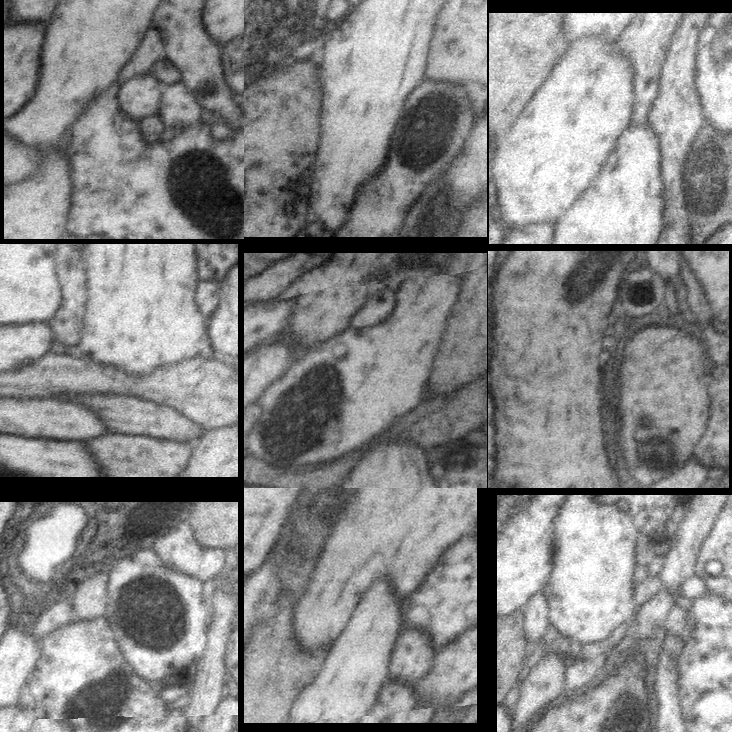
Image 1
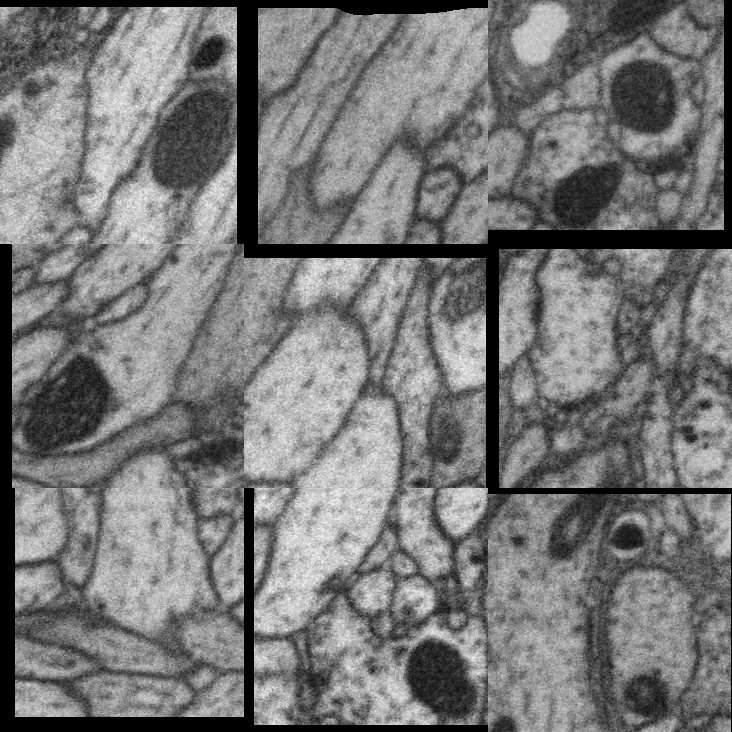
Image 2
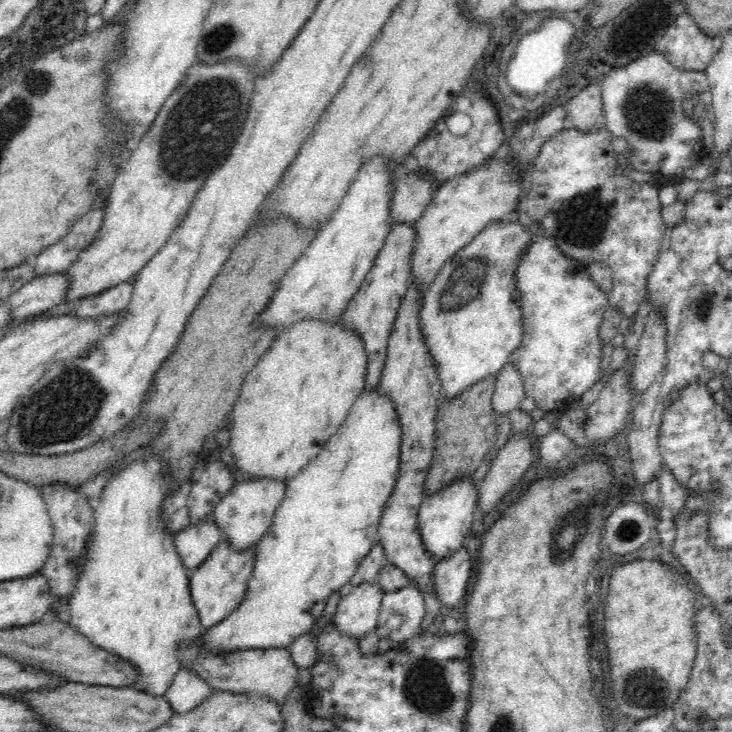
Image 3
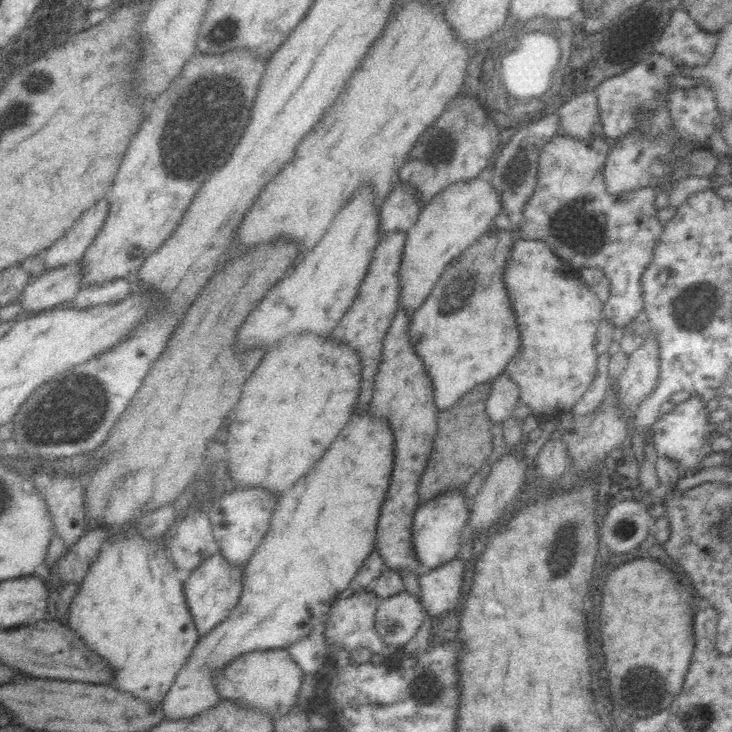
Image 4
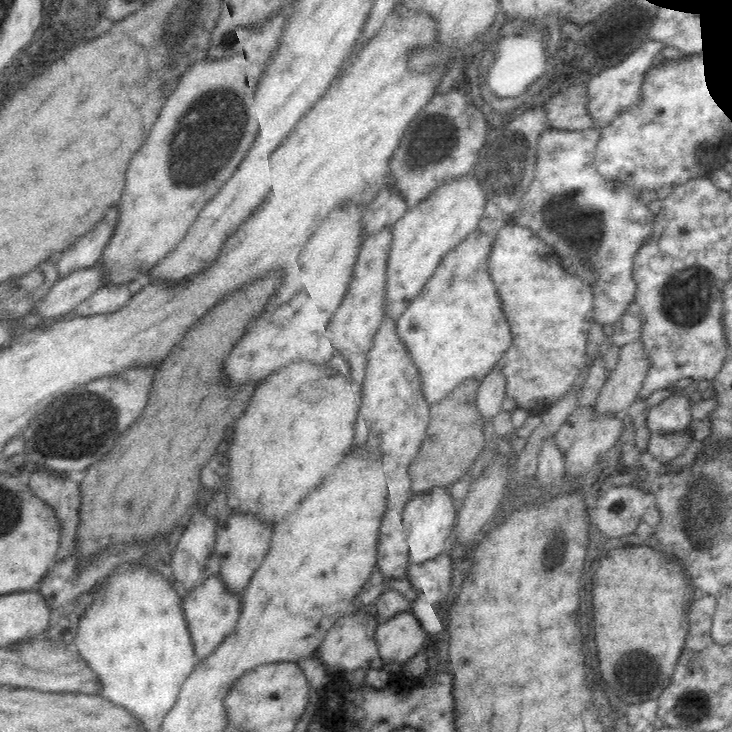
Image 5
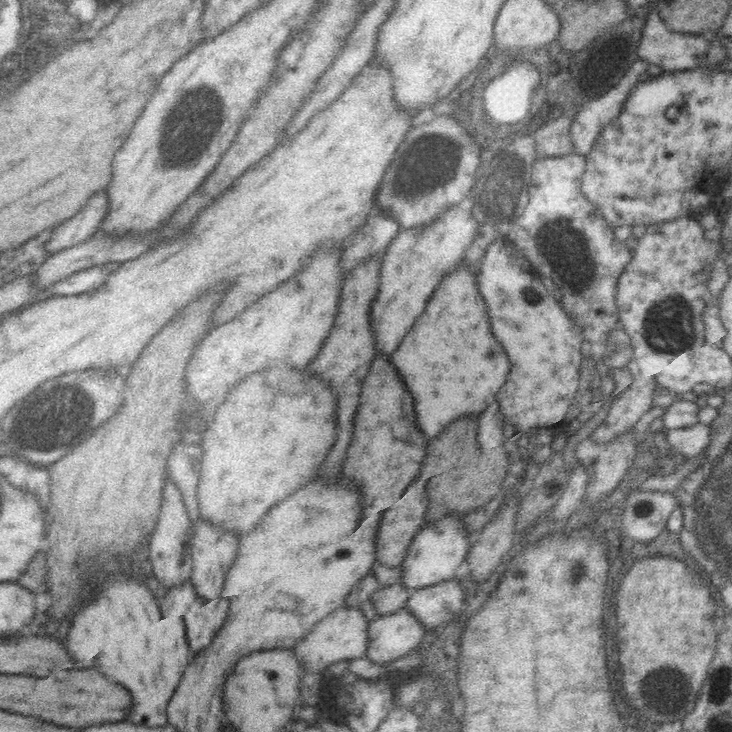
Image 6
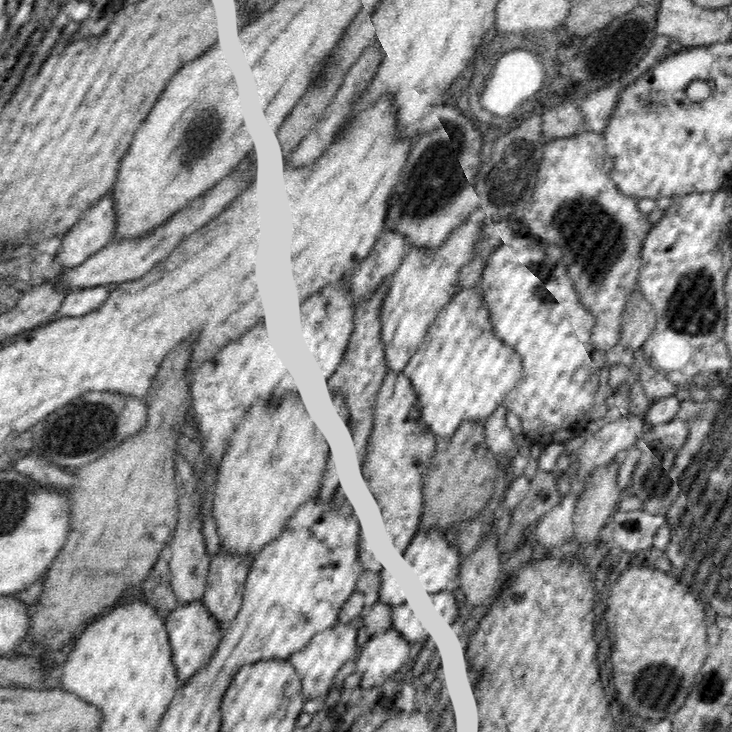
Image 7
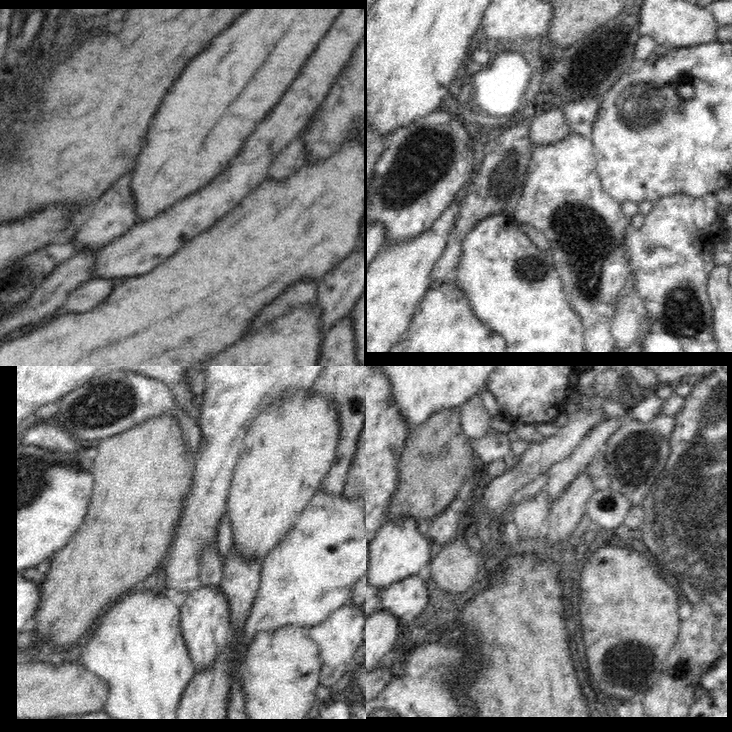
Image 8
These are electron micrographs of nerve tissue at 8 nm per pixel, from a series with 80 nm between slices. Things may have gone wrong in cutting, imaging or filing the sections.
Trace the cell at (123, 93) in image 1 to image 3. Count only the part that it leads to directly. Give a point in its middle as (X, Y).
(358, 614)

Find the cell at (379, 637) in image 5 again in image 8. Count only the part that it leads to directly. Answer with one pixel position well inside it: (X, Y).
(375, 636)

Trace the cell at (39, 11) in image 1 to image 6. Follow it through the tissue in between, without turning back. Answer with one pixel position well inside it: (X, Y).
(213, 551)

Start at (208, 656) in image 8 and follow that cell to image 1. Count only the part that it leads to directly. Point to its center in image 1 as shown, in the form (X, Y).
(12, 72)

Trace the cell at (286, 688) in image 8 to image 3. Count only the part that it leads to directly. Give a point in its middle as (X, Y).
(271, 672)

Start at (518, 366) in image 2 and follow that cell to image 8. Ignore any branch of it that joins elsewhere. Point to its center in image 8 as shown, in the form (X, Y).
(475, 422)

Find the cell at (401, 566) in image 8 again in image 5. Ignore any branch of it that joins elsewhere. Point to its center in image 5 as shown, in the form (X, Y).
(428, 519)

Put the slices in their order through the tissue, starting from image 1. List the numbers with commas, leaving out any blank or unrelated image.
1, 2, 3, 4, 5, 6, 7, 8

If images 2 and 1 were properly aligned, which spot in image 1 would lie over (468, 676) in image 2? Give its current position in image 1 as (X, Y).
(230, 190)

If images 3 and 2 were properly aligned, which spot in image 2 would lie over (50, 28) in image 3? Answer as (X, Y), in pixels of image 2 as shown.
(43, 35)

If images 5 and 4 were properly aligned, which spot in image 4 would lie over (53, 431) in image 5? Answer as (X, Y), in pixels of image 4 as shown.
(49, 418)

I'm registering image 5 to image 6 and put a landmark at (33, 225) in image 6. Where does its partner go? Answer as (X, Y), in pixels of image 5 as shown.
(50, 239)

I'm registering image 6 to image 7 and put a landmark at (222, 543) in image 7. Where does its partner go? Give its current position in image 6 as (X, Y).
(202, 539)

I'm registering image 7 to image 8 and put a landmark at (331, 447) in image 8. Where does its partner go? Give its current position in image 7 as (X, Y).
(311, 474)

